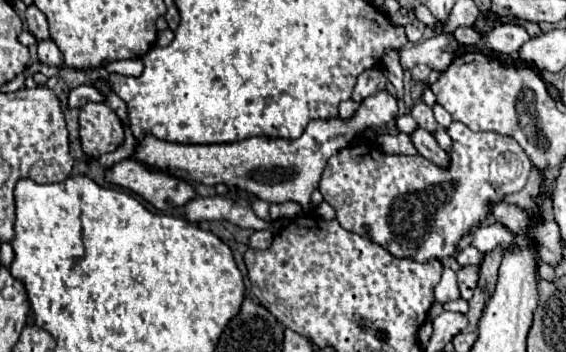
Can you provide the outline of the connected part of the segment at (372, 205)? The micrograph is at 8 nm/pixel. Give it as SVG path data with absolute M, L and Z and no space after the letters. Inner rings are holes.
M455 121L449 135L453 139L449 171L441 171L421 155L385 155L365 145L333 155L323 171L319 191L335 209L339 225L369 235L383 247L397 241L397 257L425 261L453 255L457 241L473 225L479 225L491 203L525 187L531 159L513 137L495 131L475 133Z

